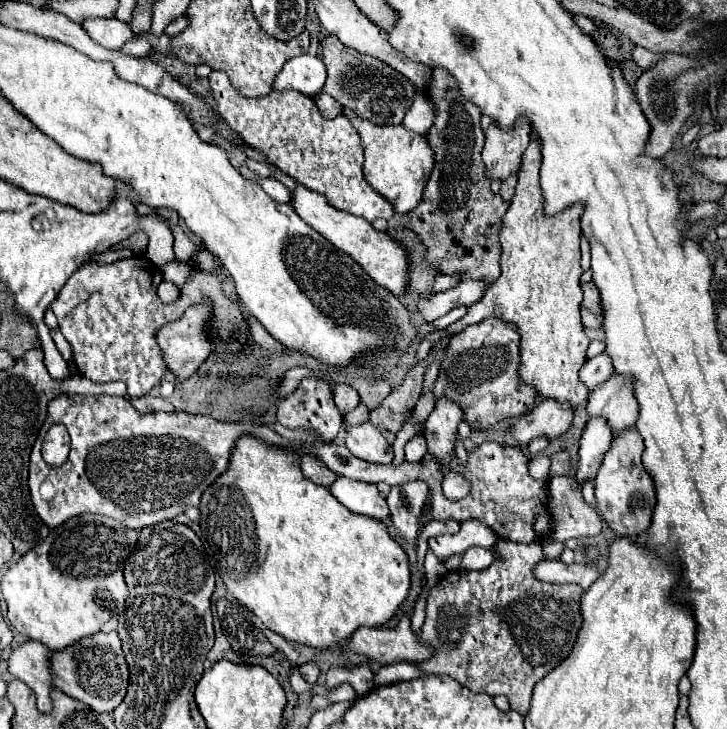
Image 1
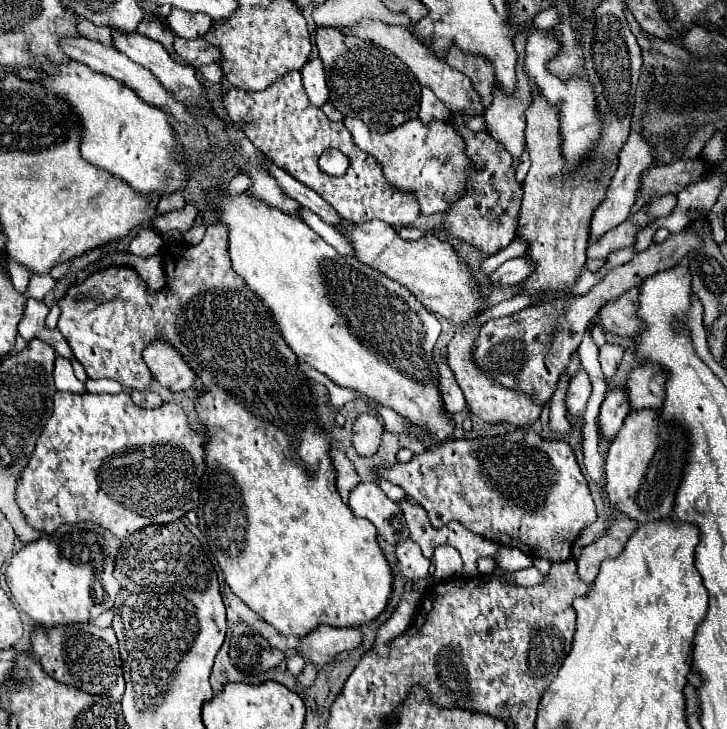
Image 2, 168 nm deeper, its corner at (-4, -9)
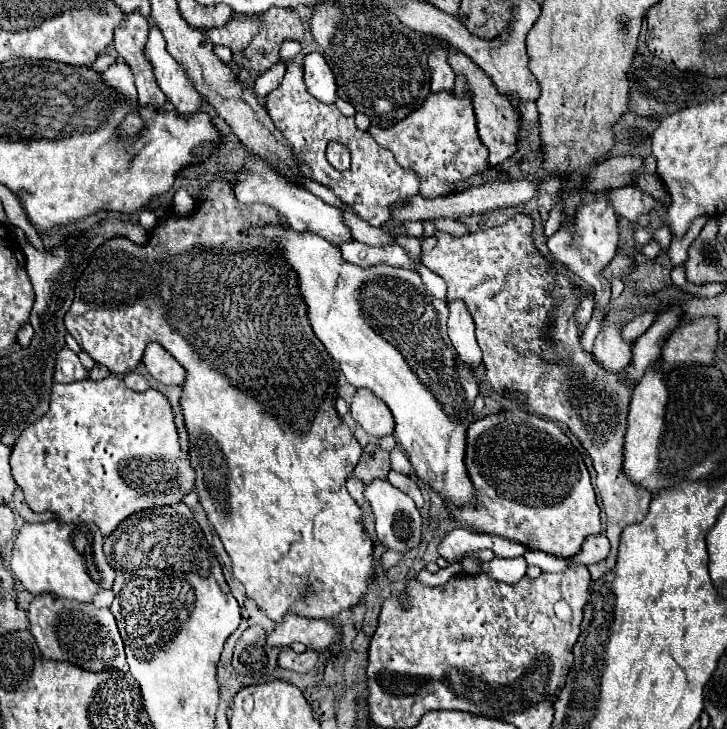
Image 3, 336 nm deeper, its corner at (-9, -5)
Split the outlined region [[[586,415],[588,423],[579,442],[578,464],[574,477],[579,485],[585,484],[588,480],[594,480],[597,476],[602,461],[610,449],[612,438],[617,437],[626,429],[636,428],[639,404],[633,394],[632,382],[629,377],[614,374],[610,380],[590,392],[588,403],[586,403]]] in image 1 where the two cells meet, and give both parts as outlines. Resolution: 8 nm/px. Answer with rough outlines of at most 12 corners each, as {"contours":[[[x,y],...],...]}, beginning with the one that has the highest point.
{"contours":[[[628,376],[588,395],[588,420],[605,419],[612,438],[636,428],[639,404]],[[605,419],[588,420],[579,442],[574,477],[597,476],[611,442]]]}

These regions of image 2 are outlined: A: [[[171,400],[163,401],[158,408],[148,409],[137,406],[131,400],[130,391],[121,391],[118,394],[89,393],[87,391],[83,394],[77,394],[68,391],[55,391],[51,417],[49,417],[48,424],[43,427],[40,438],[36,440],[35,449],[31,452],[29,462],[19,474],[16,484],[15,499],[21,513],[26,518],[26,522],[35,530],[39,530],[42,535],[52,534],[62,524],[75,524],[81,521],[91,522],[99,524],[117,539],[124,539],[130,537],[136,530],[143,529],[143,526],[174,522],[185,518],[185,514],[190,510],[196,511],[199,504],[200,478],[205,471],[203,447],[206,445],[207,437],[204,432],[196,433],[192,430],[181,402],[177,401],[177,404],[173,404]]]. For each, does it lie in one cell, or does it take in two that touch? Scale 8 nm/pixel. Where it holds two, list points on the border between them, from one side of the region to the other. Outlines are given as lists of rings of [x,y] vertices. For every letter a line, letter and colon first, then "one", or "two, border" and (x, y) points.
A: one

